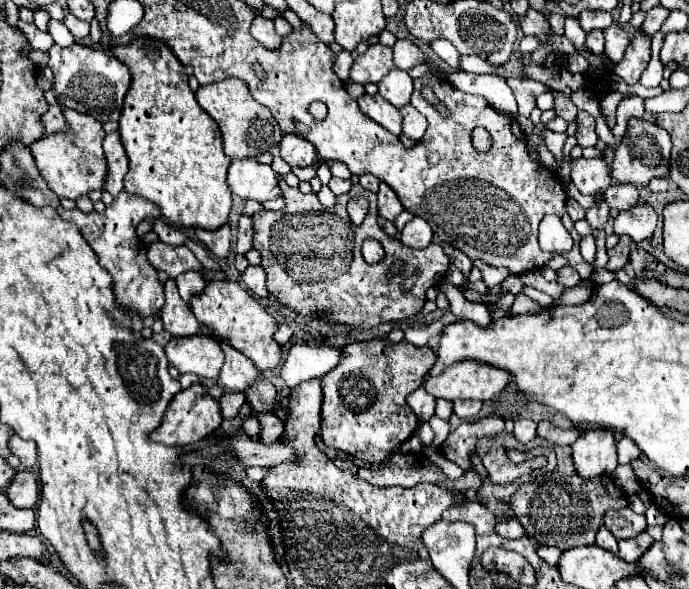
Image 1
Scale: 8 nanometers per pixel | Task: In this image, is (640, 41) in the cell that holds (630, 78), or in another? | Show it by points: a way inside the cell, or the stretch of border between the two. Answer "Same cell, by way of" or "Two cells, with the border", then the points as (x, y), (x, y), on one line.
Same cell, by way of (628, 75)

